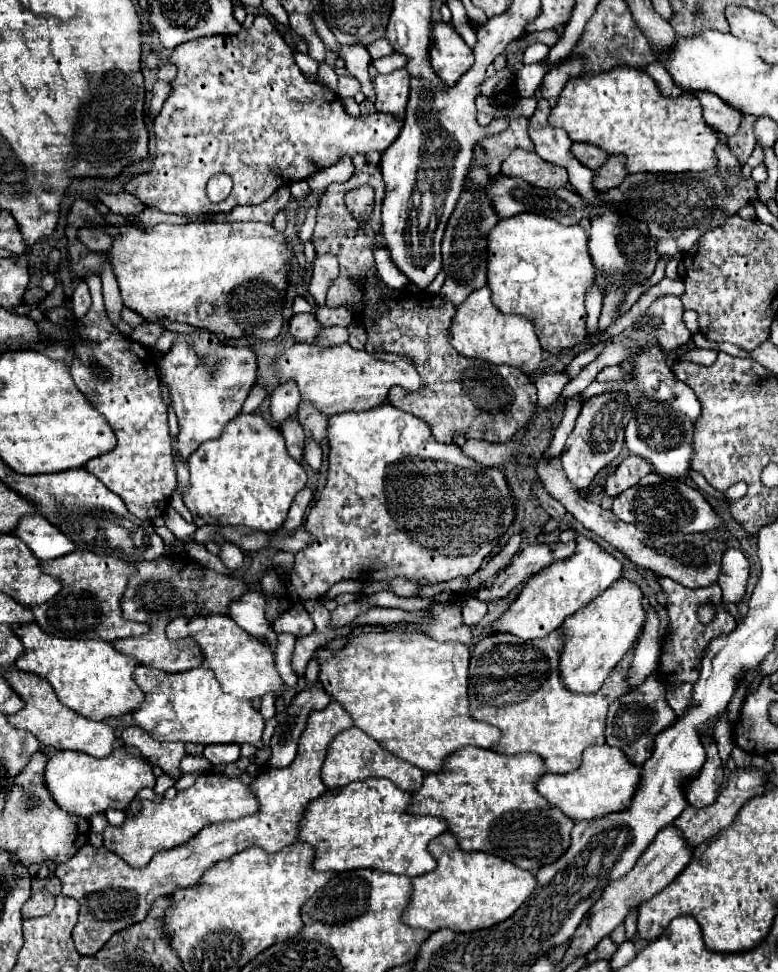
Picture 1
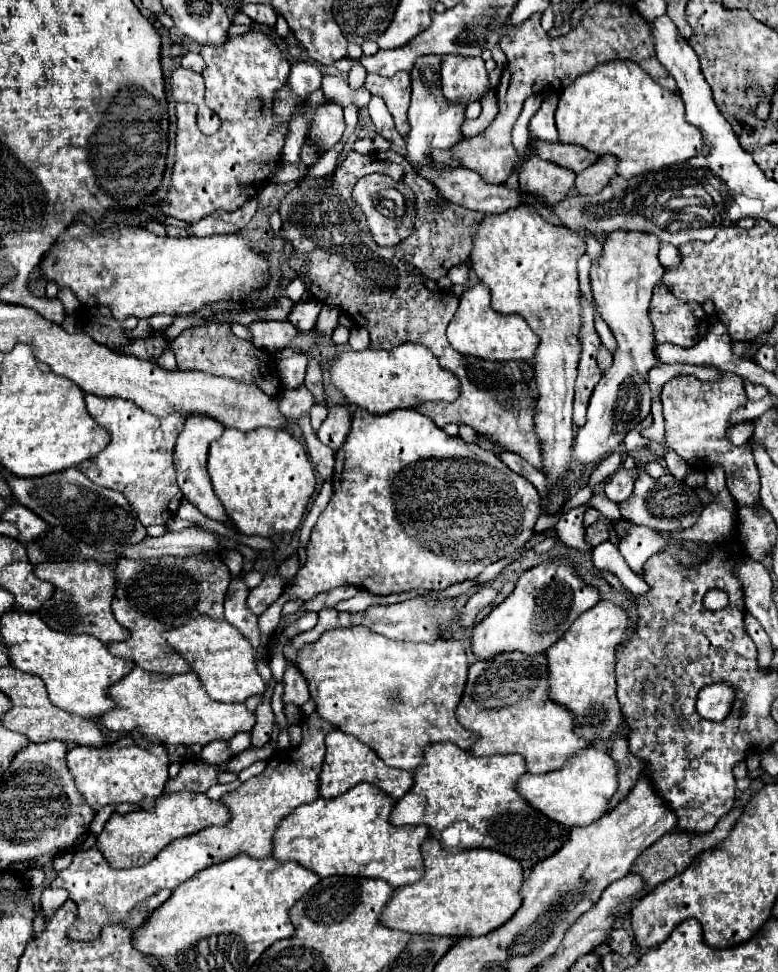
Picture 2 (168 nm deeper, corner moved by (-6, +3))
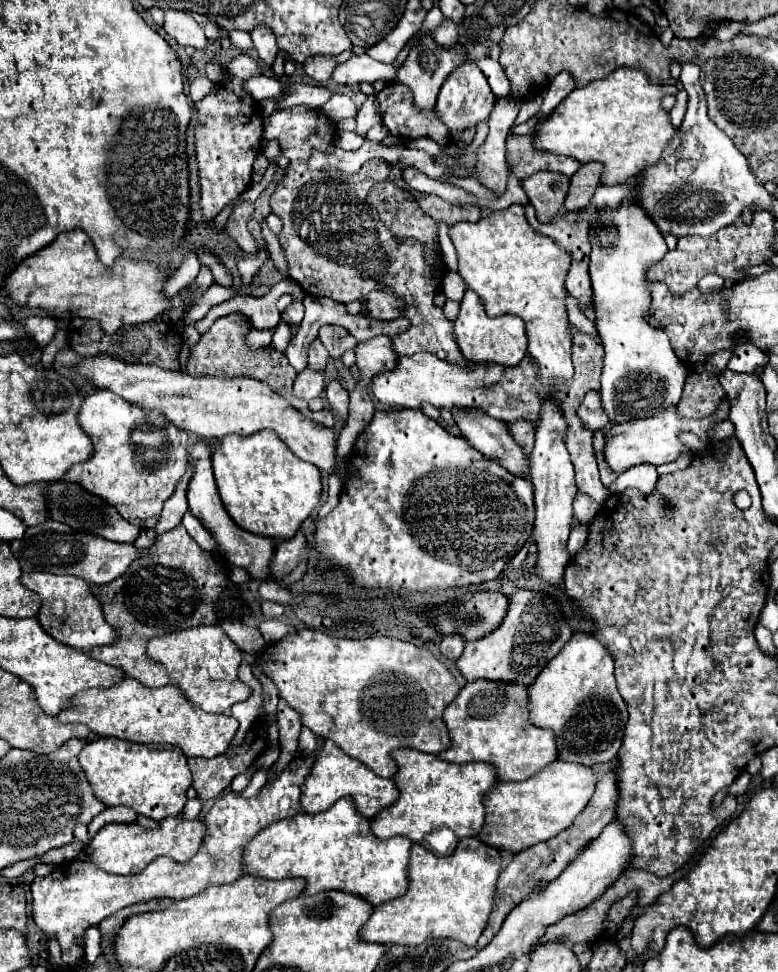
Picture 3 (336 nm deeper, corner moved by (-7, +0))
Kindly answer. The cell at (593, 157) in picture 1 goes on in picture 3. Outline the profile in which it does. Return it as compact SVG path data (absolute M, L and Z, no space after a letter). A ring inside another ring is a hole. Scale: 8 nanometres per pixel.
M508 135L506 139L506 163L518 181L538 171L554 171L570 177L580 169L580 163L572 157L536 151L530 139L530 135Z

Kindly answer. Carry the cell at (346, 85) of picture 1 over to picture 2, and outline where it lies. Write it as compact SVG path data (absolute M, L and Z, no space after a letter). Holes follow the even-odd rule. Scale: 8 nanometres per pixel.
M397 72L391 78L379 76L379 74L367 74L365 88L371 94L383 96L391 116L395 118L395 128L401 136L409 134L409 122L407 122L407 108L409 108L409 96L411 96L411 78L409 72Z

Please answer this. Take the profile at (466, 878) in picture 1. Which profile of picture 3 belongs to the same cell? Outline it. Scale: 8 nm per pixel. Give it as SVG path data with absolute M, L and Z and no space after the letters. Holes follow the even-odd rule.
M476 837L462 839L448 857L436 857L426 847L412 845L406 893L374 907L370 919L360 929L360 939L366 943L414 947L426 939L448 937L474 947L492 911L498 875L500 853Z

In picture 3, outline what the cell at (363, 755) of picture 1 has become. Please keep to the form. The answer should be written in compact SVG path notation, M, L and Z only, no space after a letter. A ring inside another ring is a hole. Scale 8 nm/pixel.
M324 741L302 785L302 809L304 813L320 813L332 807L340 797L352 797L358 813L370 819L374 817L374 813L382 811L384 807L392 805L398 799L398 789L392 779L378 777L368 767L364 767L360 761L352 761L352 757L342 753L342 749L336 747L332 741Z

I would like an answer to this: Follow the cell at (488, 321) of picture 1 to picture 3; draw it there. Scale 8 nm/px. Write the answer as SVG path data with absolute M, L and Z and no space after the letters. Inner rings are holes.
M470 289L466 291L460 303L460 313L454 323L454 333L456 333L458 347L462 355L466 357L466 361L488 361L488 363L498 363L498 365L508 367L508 365L518 365L528 349L524 321L514 315L502 315L502 317L490 319L478 295L472 293Z

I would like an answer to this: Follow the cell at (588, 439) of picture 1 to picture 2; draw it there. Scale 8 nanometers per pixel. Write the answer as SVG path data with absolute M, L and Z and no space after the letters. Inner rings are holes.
M615 230L605 242L603 256L591 266L591 288L593 288L593 298L597 302L597 312L611 328L619 346L617 346L617 352L613 354L611 370L603 372L603 378L599 380L599 384L593 390L589 410L587 410L587 422L585 422L585 426L581 426L577 430L573 456L583 466L599 464L601 460L605 460L605 456L609 456L623 442L625 434L629 430L637 428L647 418L647 414L651 410L651 392L643 392L641 386L645 386L645 382L647 382L647 372L657 364L657 358L653 354L653 348L655 348L653 326L647 316L653 288L661 282L661 278L665 274L665 268L657 260L657 252L659 252L659 240L653 234Z

